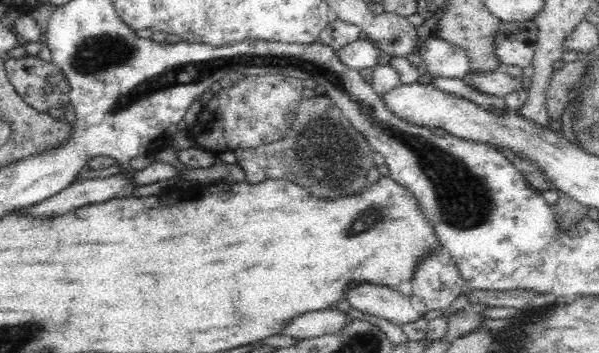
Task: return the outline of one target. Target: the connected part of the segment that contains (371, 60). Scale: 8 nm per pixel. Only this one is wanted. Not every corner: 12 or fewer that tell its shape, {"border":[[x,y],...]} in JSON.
{"border":[[363,38],[343,45],[339,60],[353,70],[373,68],[382,50]]}

